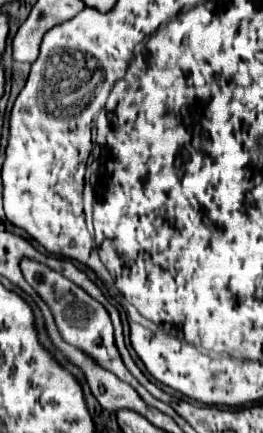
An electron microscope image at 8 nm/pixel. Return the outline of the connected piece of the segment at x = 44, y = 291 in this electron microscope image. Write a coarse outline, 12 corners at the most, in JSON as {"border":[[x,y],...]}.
{"border":[[34,260],[26,282],[50,306],[60,336],[128,382],[148,406],[176,416],[126,370],[108,312]]}

